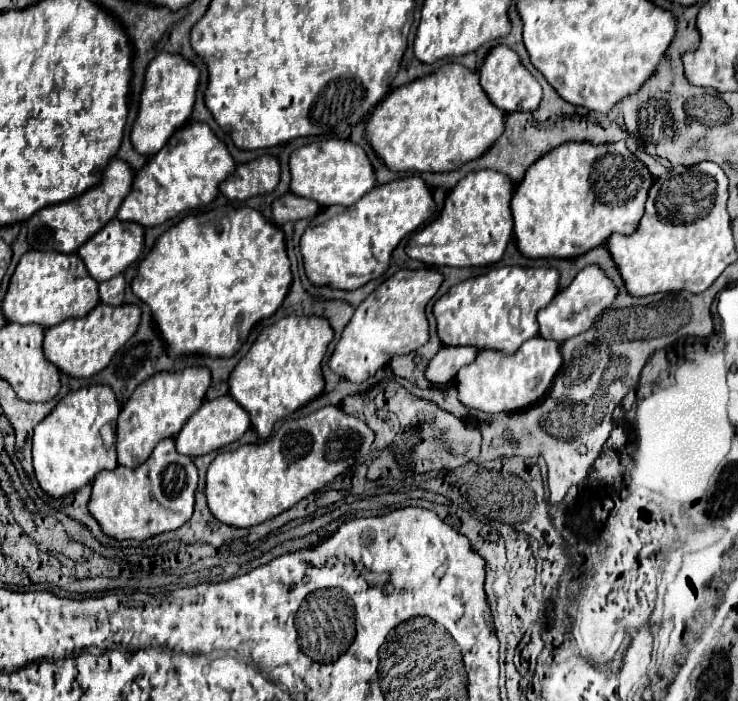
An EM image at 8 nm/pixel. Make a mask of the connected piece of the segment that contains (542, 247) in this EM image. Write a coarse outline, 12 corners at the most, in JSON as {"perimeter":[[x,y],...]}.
{"perimeter":[[622,141],[542,155],[510,203],[516,245],[572,259],[630,235],[648,167]]}

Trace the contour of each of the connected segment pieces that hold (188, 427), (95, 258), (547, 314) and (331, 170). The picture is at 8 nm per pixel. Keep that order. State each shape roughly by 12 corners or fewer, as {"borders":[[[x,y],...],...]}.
{"borders":[[[230,395],[202,403],[176,435],[188,457],[240,439],[250,415]],[[106,223],[78,249],[88,273],[108,281],[144,249],[144,227]],[[582,269],[538,313],[558,343],[586,333],[612,307],[614,281]],[[324,139],[290,155],[292,193],[350,207],[376,185],[366,151]]]}

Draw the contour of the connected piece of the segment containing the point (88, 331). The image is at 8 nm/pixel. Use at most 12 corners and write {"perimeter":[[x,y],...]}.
{"perimeter":[[100,303],[44,333],[44,355],[92,377],[136,333],[142,311]]}

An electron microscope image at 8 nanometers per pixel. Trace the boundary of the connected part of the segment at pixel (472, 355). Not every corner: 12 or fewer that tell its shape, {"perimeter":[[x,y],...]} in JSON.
{"perimeter":[[442,347],[426,367],[432,385],[454,381],[476,347]]}

